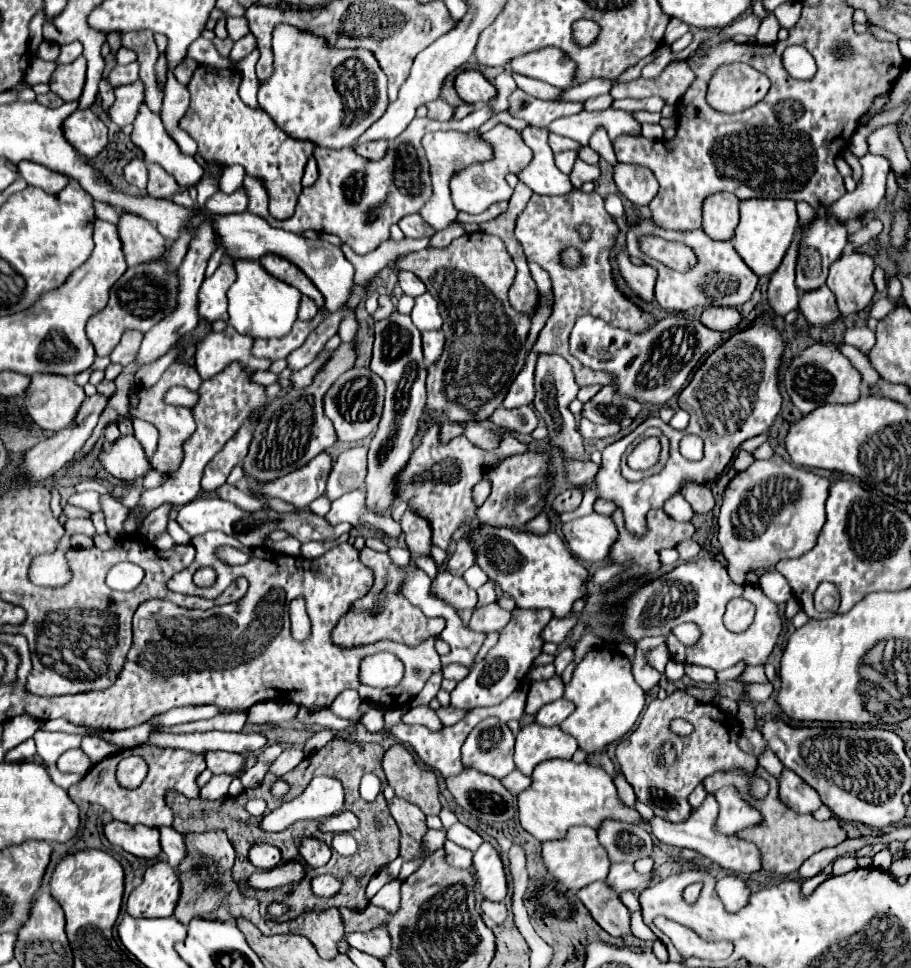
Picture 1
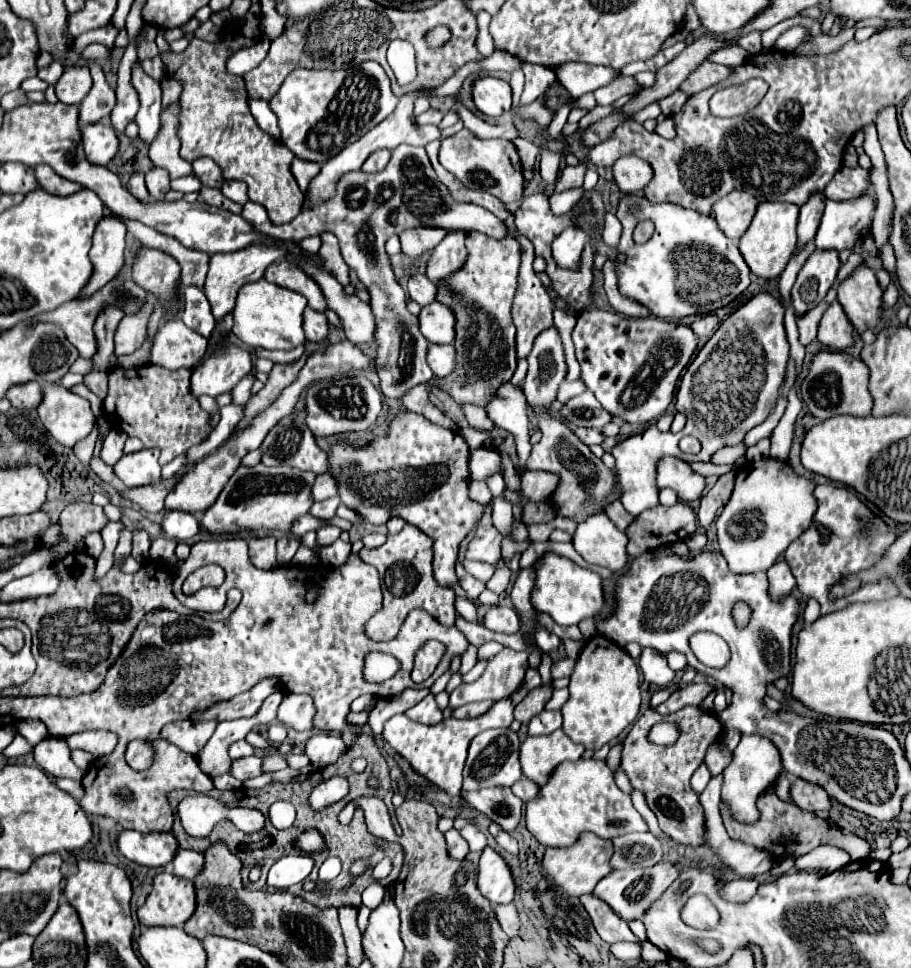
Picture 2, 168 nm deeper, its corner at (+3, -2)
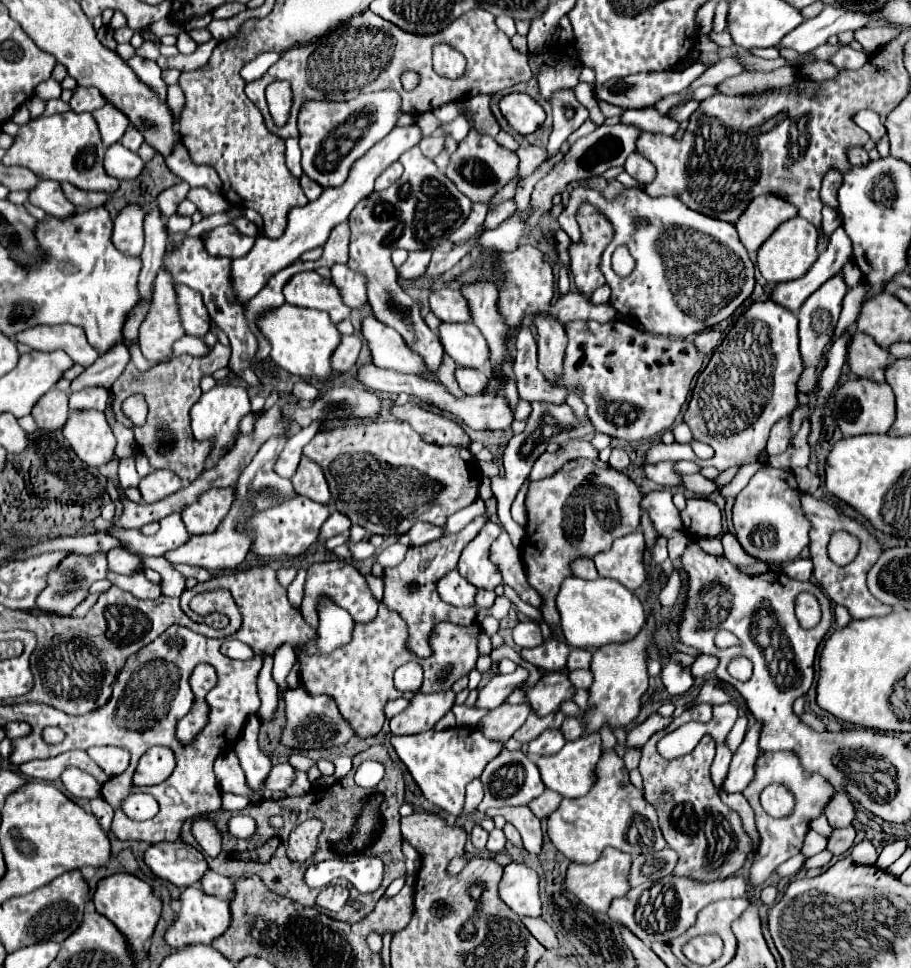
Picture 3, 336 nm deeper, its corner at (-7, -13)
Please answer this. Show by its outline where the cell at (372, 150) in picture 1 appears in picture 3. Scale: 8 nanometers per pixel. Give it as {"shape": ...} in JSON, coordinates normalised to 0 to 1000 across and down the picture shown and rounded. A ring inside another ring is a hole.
{"shape":[[[436,166],[436,168],[431,168],[429,173],[425,173],[414,185],[412,185],[412,197],[420,197],[420,195],[425,195],[427,191],[431,191],[438,183],[440,183],[440,179],[442,179],[442,170]]]}

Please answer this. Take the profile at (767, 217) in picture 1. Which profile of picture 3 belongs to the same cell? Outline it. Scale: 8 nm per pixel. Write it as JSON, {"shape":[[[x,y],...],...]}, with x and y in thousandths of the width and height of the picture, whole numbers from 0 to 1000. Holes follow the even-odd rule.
{"shape":[[[870,224],[862,230],[857,230],[849,239],[849,243],[833,255],[833,261],[831,261],[831,278],[835,280],[840,290],[859,292],[859,290],[881,286],[886,282],[886,278],[897,268],[897,257],[895,257],[897,255],[897,245],[899,245],[899,239],[886,226]]]}

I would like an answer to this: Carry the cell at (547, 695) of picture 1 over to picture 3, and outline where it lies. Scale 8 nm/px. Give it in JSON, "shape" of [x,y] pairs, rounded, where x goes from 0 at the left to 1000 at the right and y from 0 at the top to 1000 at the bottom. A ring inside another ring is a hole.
{"shape":[[[581,737],[578,745],[574,751],[570,751],[565,755],[565,763],[572,765],[572,768],[581,768],[585,765],[587,761],[592,761],[592,757],[596,753],[603,753],[603,751],[614,751],[618,745],[618,739],[616,737],[607,737],[607,739],[600,739],[600,741],[592,741],[589,737]]]}

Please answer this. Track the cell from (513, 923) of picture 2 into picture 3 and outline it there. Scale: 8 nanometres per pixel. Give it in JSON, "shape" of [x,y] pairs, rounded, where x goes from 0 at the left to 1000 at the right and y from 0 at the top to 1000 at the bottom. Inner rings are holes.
{"shape":[[[572,947],[574,956],[578,958],[578,962],[594,974],[598,976],[598,980],[607,980],[611,978],[611,968],[609,968],[609,962],[596,951],[596,949],[583,949],[583,947]]]}

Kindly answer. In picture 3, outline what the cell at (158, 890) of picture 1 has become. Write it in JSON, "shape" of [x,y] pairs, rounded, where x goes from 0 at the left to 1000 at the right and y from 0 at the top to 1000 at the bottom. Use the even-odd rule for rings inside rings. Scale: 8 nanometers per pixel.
{"shape":[[[207,914],[207,916],[203,916],[199,920],[196,933],[199,933],[199,939],[194,941],[194,949],[181,962],[181,974],[186,974],[188,978],[201,978],[201,976],[210,976],[210,974],[229,976],[251,956],[254,945],[251,945],[251,939],[249,939],[249,931],[232,927],[232,925],[225,925],[214,914]]]}

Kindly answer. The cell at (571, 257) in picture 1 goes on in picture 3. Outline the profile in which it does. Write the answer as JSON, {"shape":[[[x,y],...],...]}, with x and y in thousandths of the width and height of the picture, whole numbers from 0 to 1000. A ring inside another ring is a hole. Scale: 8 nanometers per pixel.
{"shape":[[[638,193],[627,199],[620,218],[614,222],[614,232],[625,241],[627,249],[638,245],[631,222],[640,210],[653,212],[673,235],[673,247],[662,259],[662,284],[671,296],[671,315],[682,325],[701,332],[708,342],[730,348],[756,348],[805,325],[827,303],[827,270],[802,230],[763,220],[743,204],[710,204],[701,193],[684,195],[673,208],[664,208],[655,197]],[[697,224],[710,224],[712,232],[697,237]],[[679,253],[688,253],[699,272],[688,286],[679,286],[671,278],[671,263]]]}

